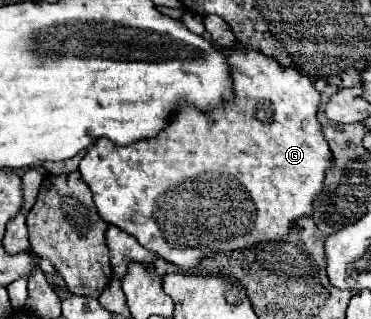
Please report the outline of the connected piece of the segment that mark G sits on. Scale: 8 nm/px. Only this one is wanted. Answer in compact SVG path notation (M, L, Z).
M237 45L237 47L229 49L227 55L231 61L235 91L239 95L235 99L233 107L221 107L221 111L209 111L209 115L201 115L195 107L181 107L181 111L177 111L177 119L173 119L173 123L169 123L169 127L165 129L165 135L161 135L161 139L149 139L149 141L141 141L141 143L131 143L125 147L117 147L115 143L109 143L107 139L97 139L97 143L87 151L87 155L79 163L79 171L93 191L93 199L95 199L95 207L99 211L99 217L109 225L121 227L123 231L133 235L145 249L159 253L163 259L179 265L181 269L193 269L193 267L201 265L201 261L205 257L211 257L215 253L245 251L245 249L251 249L259 243L277 241L283 235L287 235L291 231L291 227L297 223L297 219L313 217L313 203L325 187L327 169L333 167L333 153L329 151L327 139L323 139L325 137L323 127L317 121L321 93L315 89L313 81L309 81L309 77L301 75L295 69L281 69L275 59L265 57L255 47Z

